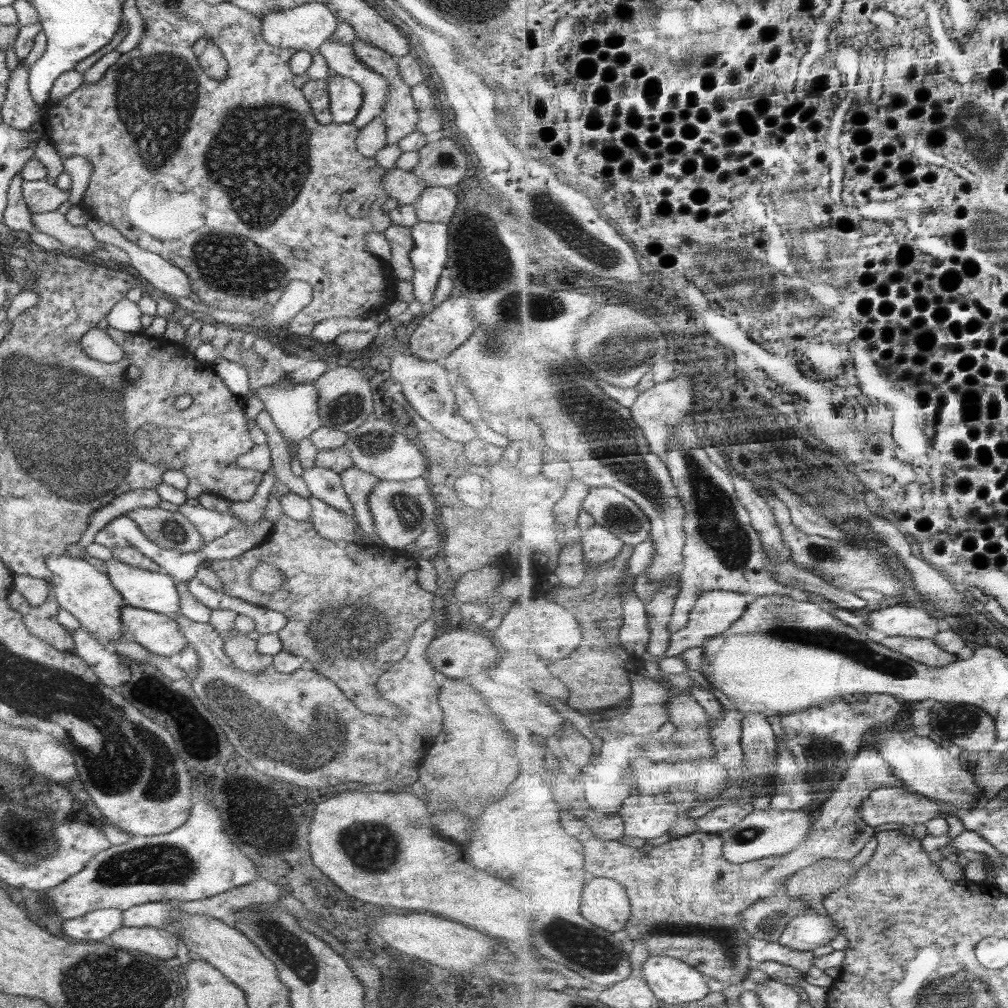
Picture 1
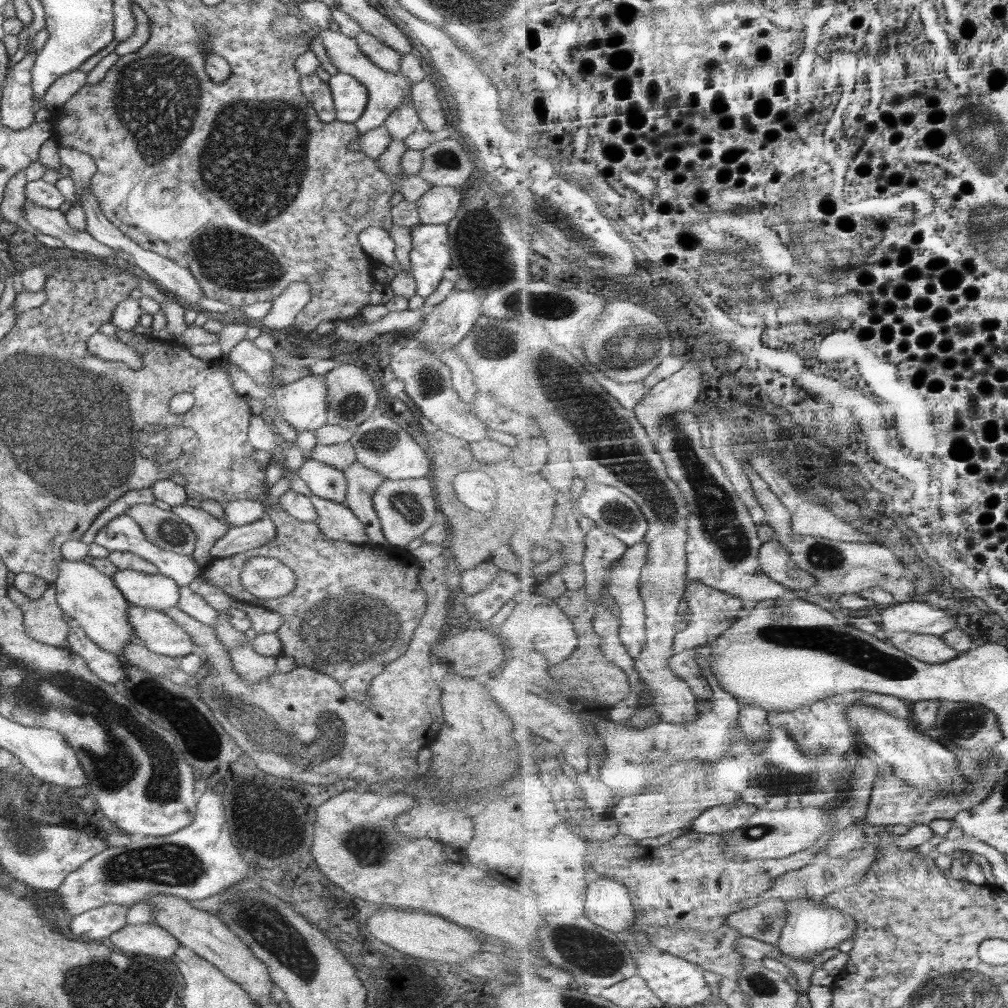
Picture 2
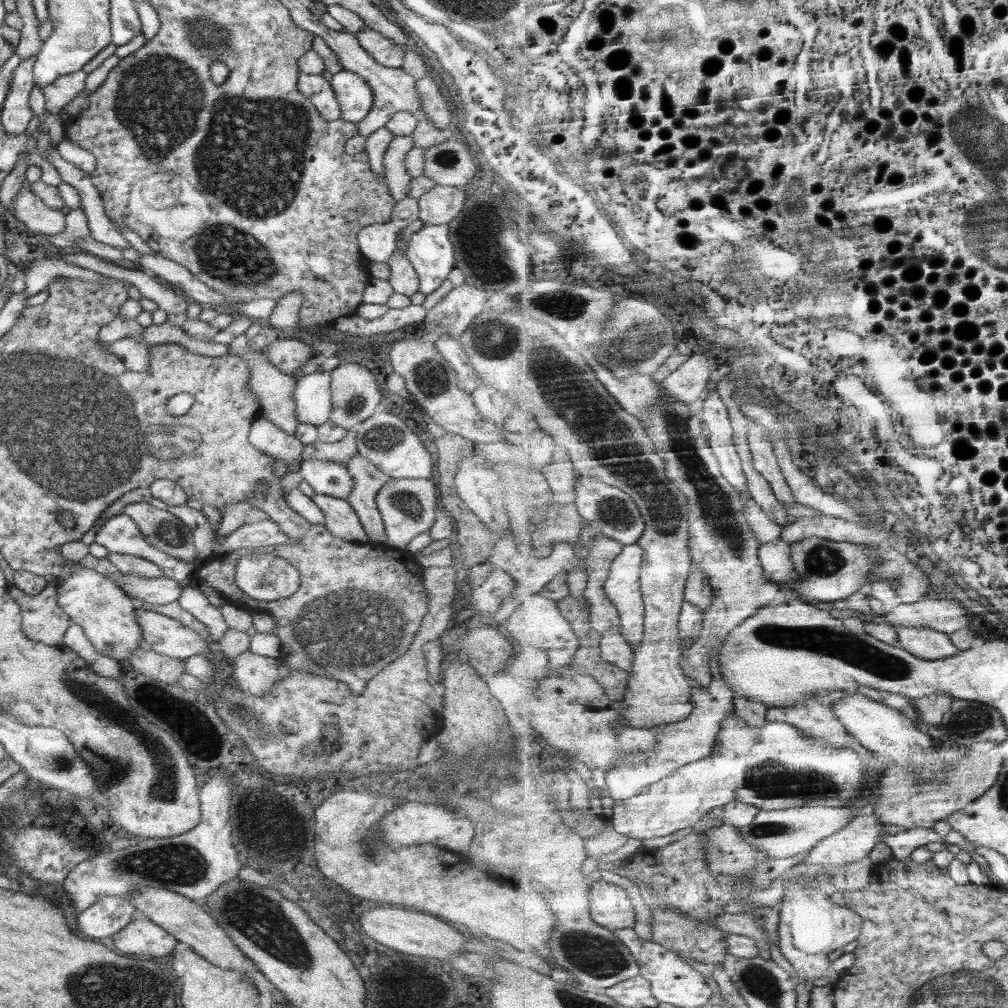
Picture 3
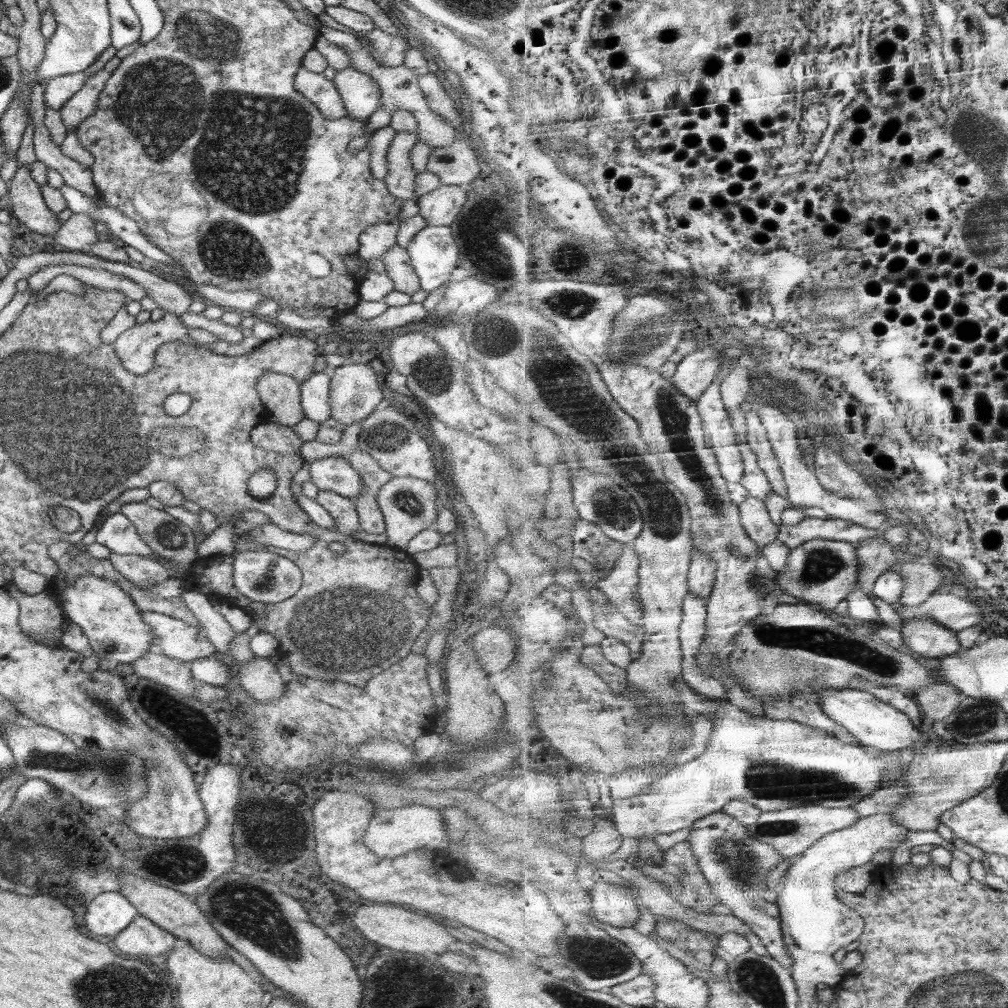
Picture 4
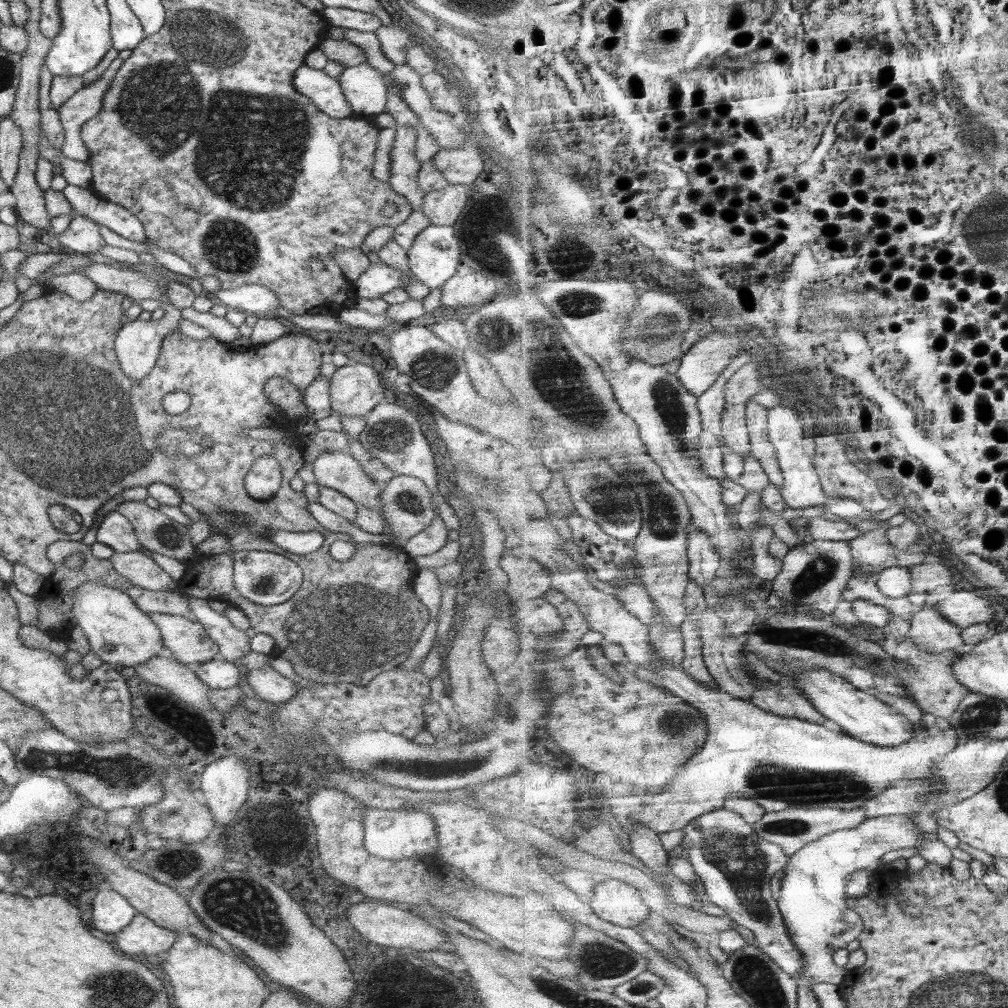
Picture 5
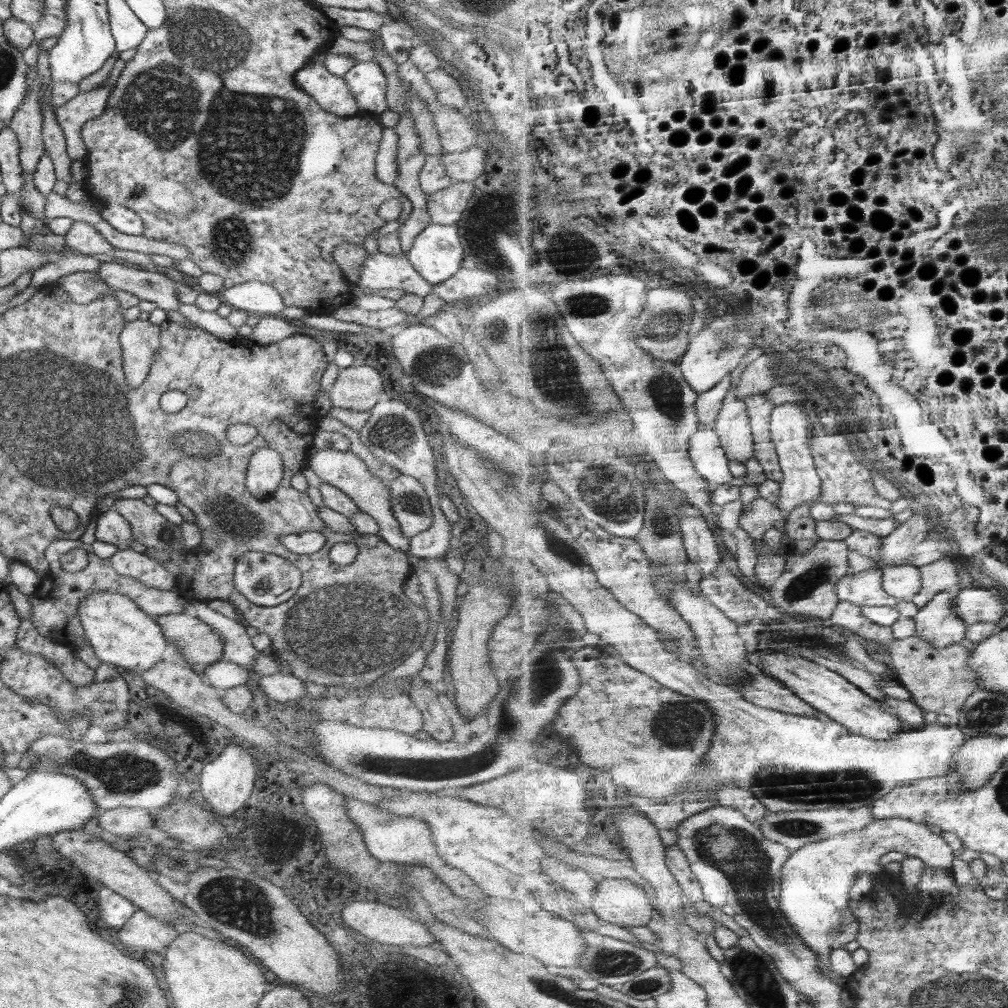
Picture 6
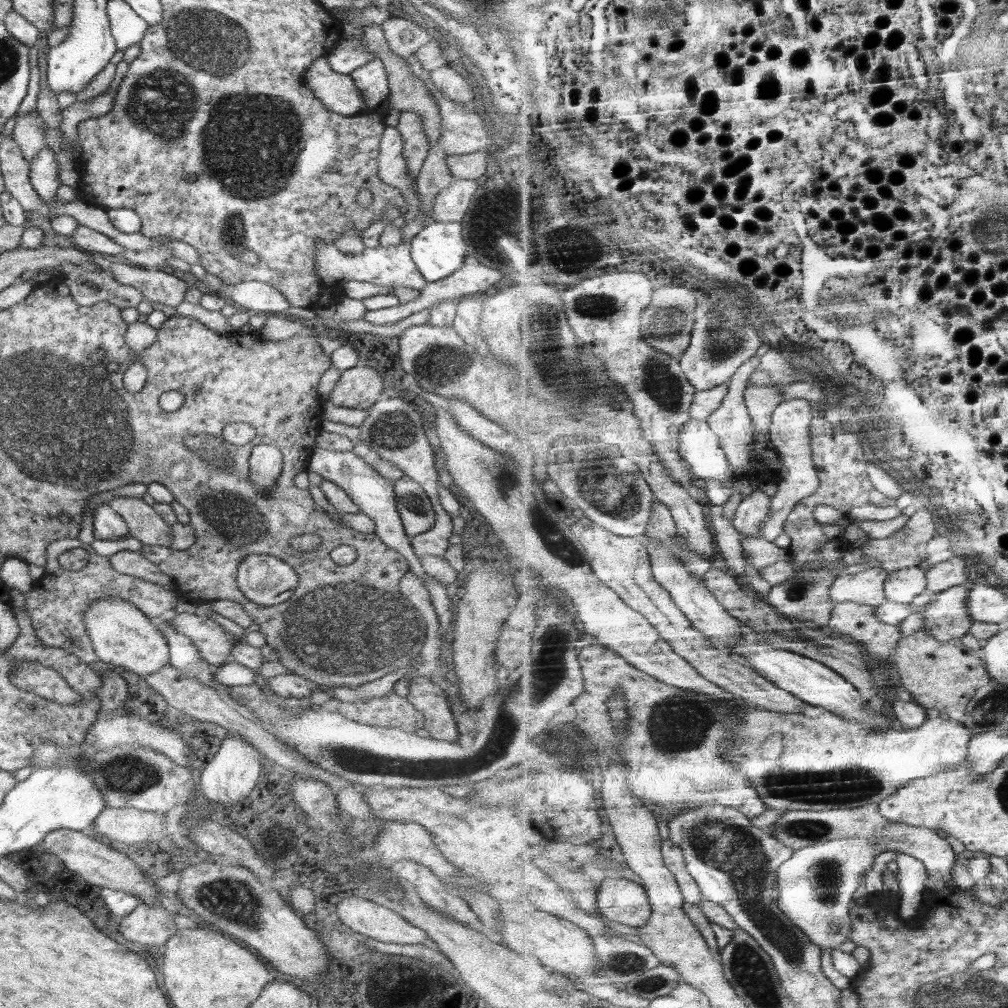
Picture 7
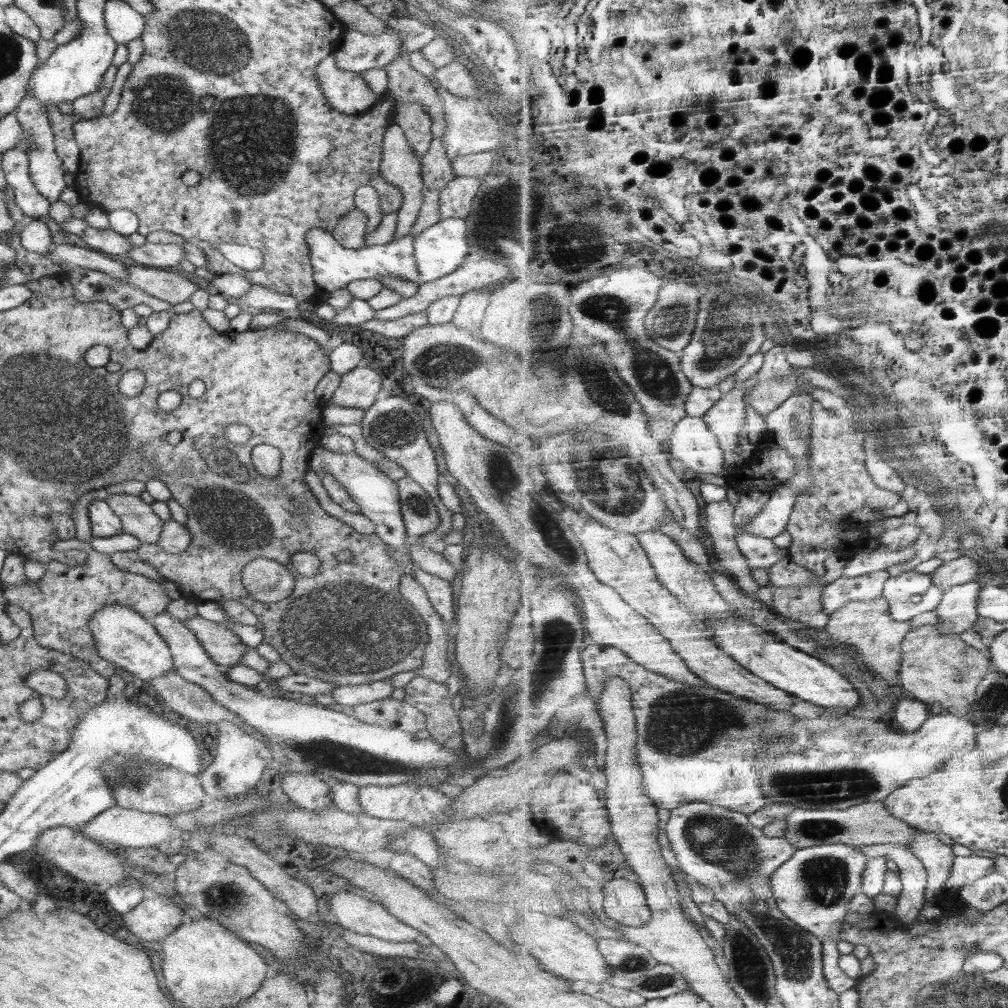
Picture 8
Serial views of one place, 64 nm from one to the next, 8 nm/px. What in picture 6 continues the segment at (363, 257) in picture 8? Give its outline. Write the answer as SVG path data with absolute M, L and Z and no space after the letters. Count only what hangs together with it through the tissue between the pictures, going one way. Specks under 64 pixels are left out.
M380 251L367 255L357 273L356 283L363 294L368 295L373 290L392 288L424 298L433 287L414 270L406 252L401 252L398 256Z

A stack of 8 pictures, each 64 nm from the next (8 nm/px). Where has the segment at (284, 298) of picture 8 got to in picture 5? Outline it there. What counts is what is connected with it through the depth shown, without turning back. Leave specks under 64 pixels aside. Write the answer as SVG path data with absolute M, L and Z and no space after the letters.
M245 284L230 290L220 287L212 294L207 291L205 293L227 308L245 311L248 314L267 311L271 313L274 308L280 307L277 296L261 284Z

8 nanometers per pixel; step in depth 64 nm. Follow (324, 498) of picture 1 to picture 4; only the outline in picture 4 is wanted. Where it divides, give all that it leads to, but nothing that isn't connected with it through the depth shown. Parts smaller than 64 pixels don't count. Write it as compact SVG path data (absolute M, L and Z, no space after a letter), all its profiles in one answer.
M346 457L313 460L310 463L309 474L315 491L329 490L339 496L352 499L365 489L361 476L352 468Z

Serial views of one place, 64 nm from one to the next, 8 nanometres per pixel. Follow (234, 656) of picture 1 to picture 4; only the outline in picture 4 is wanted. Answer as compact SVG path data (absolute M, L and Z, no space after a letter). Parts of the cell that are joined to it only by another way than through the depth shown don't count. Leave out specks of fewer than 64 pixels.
M256 657L240 664L240 686L256 701L277 699L286 692L284 680L277 671L275 659Z

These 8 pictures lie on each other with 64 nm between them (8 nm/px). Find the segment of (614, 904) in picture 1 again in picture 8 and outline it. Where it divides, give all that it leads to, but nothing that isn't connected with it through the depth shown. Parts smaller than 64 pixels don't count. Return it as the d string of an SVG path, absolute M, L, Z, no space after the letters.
M610 877L603 887L604 903L616 904L616 908L606 906L606 912L614 920L630 927L643 927L653 919L654 913L649 906L645 885L626 878Z

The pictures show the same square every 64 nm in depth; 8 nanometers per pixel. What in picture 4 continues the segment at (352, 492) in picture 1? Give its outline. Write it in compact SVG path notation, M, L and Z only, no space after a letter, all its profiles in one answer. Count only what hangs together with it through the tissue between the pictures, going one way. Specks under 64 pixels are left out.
M360 449L355 450L346 458L354 470L358 471L365 489L360 491L354 498L358 520L361 530L368 534L385 534L385 521L383 514L377 505L377 494L380 487L392 480L392 475L386 472L370 454L362 452Z

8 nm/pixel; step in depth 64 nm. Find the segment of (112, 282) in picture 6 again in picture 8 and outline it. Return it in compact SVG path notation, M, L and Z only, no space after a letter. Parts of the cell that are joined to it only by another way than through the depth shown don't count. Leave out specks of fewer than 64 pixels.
M128 262L127 282L146 294L172 304L189 300L199 288L186 277L173 271Z

